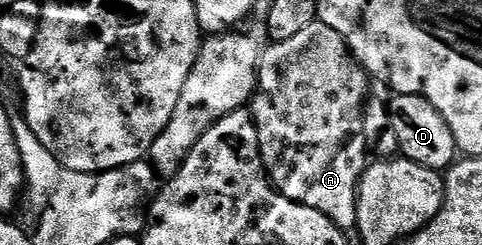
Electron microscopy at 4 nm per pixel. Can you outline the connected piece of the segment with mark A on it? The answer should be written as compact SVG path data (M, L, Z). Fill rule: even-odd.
M316 20L292 39L267 44L258 64L258 88L252 98L262 165L270 184L289 201L320 211L337 229L358 228L358 184L368 164L362 115L366 111L368 74L332 27Z

